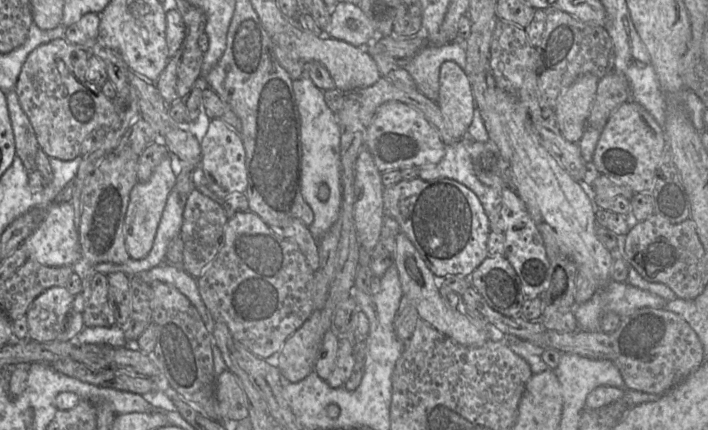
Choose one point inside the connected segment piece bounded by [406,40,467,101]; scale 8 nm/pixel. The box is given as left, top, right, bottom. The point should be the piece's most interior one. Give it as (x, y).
(425, 67)

